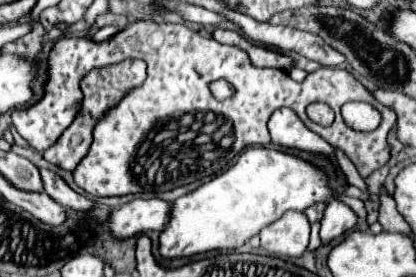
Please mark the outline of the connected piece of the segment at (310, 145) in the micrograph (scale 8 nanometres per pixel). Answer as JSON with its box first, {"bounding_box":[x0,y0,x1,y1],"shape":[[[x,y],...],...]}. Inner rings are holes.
{"bounding_box":[269,108,342,175],"shape":[[[291,108],[275,110],[275,114],[269,120],[269,132],[271,132],[273,144],[306,152],[321,152],[337,166],[338,175],[342,175],[336,158],[333,156],[333,148],[319,134],[311,132]]]}

